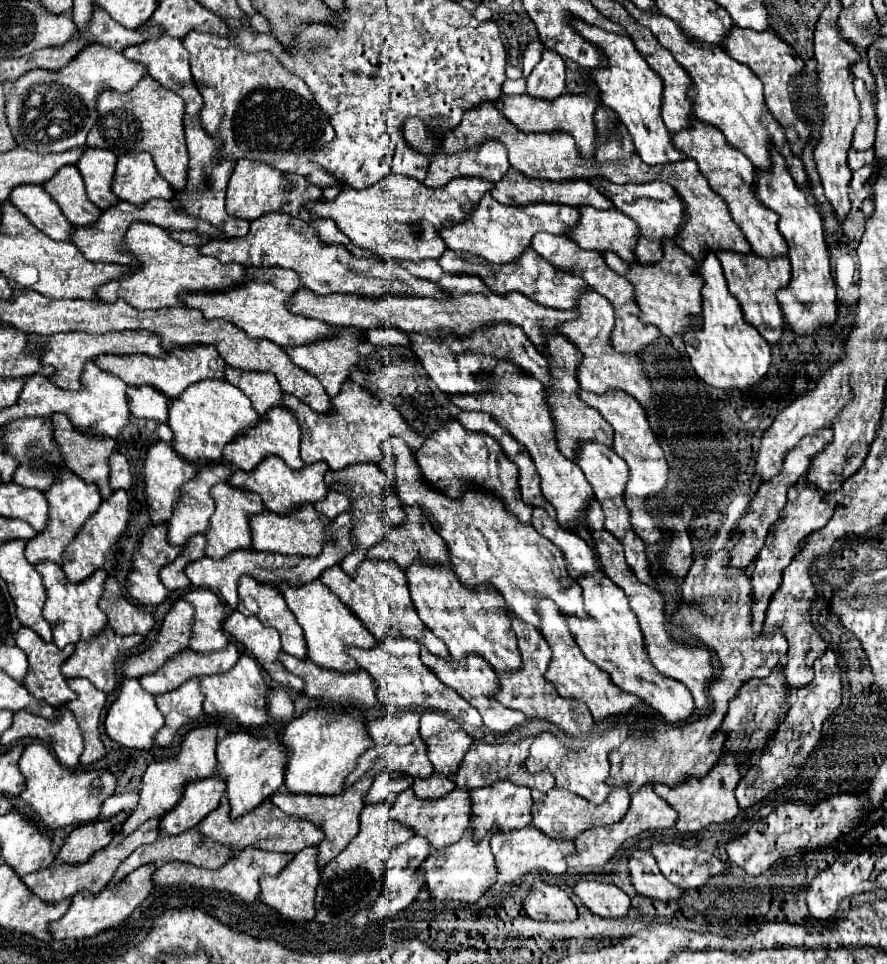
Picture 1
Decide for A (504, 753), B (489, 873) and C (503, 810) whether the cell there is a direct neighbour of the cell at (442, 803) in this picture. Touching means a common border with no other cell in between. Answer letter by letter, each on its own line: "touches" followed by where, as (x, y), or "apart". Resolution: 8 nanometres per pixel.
A: touches (463, 788)
B: touches (453, 842)
C: touches (471, 808)

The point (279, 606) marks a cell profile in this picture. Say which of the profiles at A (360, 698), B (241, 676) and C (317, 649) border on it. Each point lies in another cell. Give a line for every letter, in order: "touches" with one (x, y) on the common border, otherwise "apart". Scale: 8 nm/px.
A: touches (293, 655)
B: apart
C: touches (296, 620)

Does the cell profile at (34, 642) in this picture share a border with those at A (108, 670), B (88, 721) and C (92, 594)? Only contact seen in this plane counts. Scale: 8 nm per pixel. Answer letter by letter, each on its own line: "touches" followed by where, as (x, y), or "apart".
A: touches (65, 660)
B: touches (72, 690)
C: touches (64, 647)

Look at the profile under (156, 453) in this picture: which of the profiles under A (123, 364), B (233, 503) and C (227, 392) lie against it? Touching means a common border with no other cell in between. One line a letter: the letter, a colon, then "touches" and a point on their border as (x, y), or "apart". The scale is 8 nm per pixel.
A: apart
B: apart
C: touches (181, 456)

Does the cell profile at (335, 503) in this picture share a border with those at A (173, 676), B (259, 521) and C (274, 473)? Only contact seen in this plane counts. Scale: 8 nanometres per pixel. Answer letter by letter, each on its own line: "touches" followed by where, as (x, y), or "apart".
A: apart
B: touches (320, 514)
C: touches (323, 498)

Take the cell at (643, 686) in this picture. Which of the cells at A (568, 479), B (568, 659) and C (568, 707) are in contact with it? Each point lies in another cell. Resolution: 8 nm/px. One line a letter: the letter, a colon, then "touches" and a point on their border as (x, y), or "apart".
A: touches (580, 536)
B: touches (597, 665)
C: apart

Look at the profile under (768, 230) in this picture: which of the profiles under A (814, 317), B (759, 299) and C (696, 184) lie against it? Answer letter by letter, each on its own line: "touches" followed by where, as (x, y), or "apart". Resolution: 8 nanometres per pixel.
A: touches (770, 210)
B: touches (768, 256)
C: touches (722, 200)

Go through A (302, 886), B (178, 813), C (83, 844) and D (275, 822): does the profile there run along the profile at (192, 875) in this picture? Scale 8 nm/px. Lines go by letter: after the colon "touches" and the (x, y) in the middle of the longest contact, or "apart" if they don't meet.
A: touches (272, 876)
B: apart
C: apart
D: touches (262, 849)

